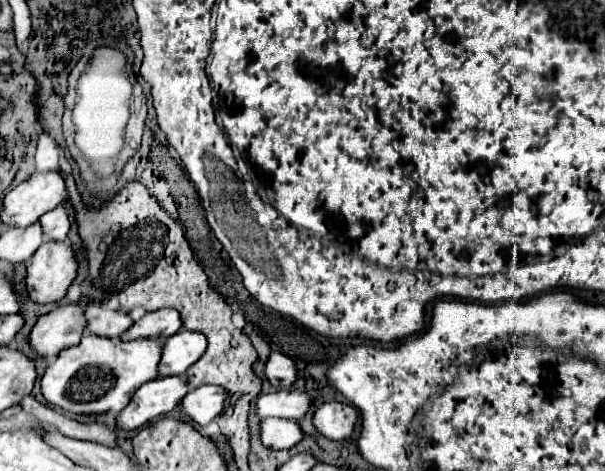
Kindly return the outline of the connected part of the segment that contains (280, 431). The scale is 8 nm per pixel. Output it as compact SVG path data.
M263 419L259 425L261 445L267 449L289 449L303 439L297 421L287 419Z

